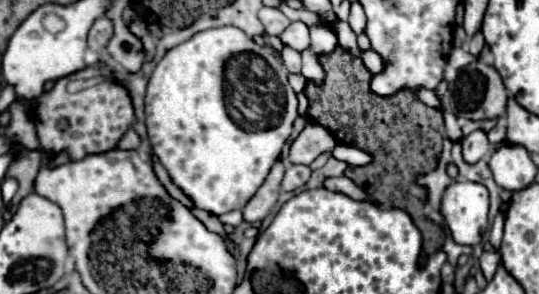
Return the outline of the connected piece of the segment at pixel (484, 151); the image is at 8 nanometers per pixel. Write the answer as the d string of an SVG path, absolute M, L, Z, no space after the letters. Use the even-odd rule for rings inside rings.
M476 129L462 139L462 153L464 153L466 161L470 161L470 163L486 157L490 153L490 149L492 149L492 143L488 141L486 131L482 131L482 129Z

